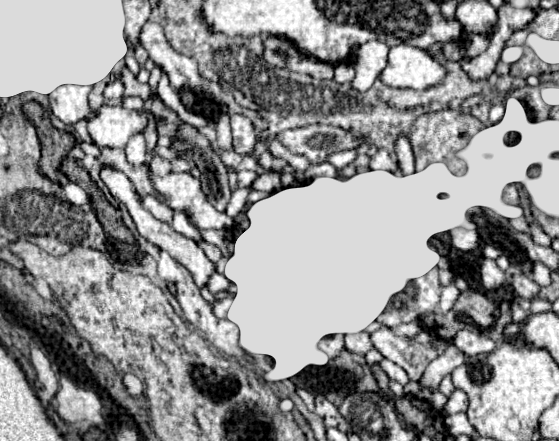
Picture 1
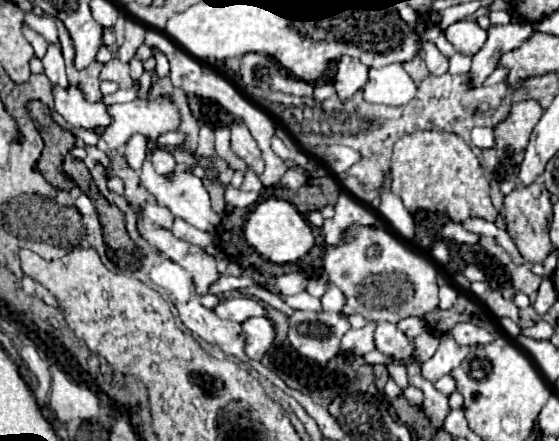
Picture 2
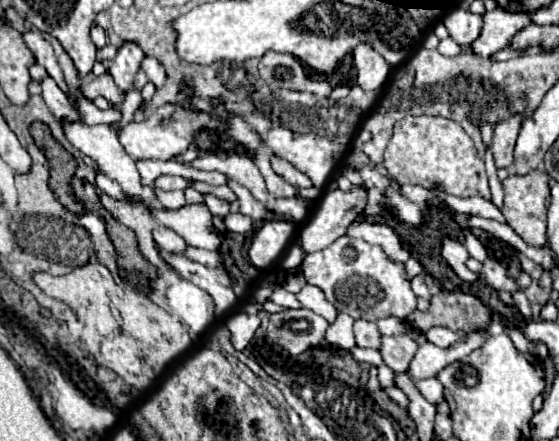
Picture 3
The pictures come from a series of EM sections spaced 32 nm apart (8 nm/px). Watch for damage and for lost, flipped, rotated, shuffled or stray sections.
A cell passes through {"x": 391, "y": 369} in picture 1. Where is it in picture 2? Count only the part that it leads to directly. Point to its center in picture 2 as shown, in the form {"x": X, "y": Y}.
{"x": 397, "y": 372}

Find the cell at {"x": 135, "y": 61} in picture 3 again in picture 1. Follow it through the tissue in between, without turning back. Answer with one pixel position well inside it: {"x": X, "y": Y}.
{"x": 136, "y": 10}

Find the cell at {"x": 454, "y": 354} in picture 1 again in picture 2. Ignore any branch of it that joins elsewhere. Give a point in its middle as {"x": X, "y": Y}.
{"x": 448, "y": 358}

